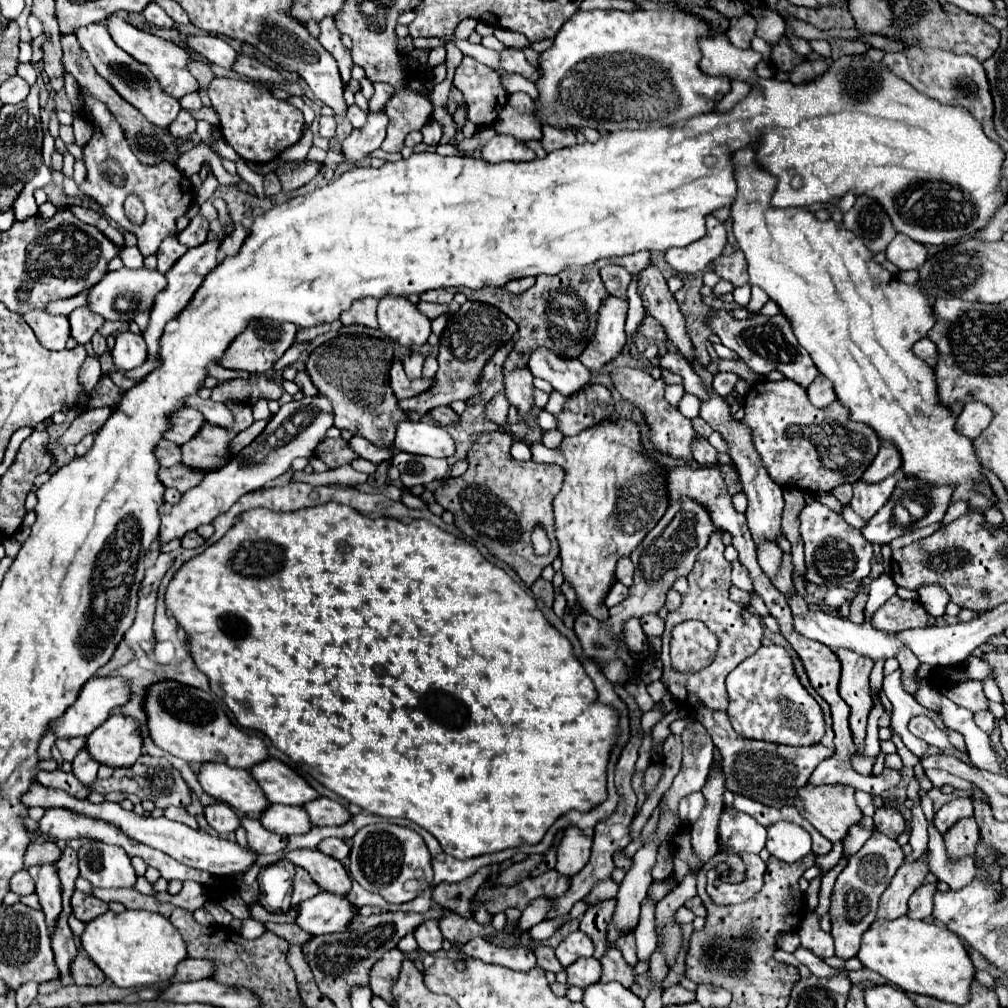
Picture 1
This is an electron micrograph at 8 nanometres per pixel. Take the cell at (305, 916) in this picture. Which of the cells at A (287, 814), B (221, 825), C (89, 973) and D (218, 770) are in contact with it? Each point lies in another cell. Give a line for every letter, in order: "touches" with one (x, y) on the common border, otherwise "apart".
A: apart
B: apart
C: apart
D: apart

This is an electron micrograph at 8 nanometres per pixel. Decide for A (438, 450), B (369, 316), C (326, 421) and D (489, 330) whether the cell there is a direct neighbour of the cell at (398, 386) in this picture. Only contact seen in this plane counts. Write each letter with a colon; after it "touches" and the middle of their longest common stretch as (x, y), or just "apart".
A: apart
B: apart
C: apart
D: touches (422, 392)

